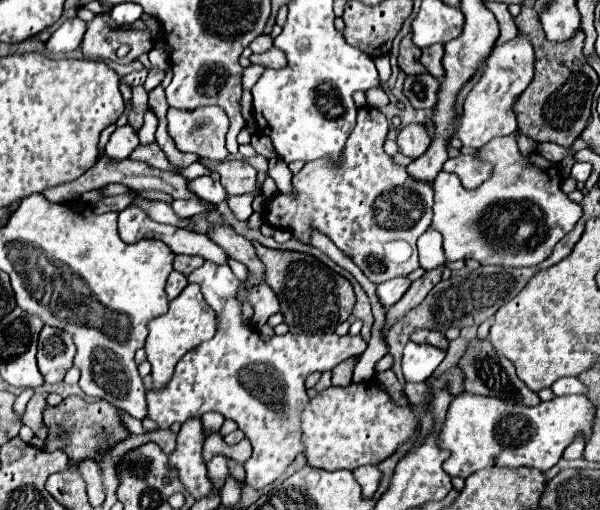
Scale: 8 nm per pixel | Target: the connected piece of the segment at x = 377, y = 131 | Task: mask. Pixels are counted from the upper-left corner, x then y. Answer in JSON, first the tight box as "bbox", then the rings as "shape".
{"bbox":[264,106,432,284],"shape":[[[364,106],[358,110],[358,122],[348,138],[348,148],[344,150],[344,164],[340,168],[328,168],[324,160],[308,162],[304,168],[292,176],[292,194],[278,192],[264,206],[264,220],[274,226],[288,230],[298,242],[310,244],[310,232],[318,230],[328,236],[374,284],[382,284],[384,280],[396,276],[408,276],[412,270],[420,266],[416,240],[432,222],[432,182],[420,182],[408,176],[404,166],[392,162],[392,158],[384,152],[384,142],[388,136],[388,120],[386,116],[372,106]]]}

